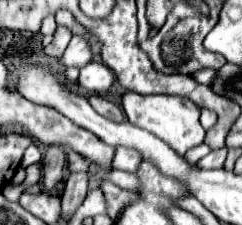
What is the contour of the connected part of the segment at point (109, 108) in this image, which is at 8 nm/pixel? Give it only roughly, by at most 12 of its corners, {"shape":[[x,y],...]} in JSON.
{"shape":[[92,96],[98,114],[114,120],[128,120],[124,110],[108,98]]}

